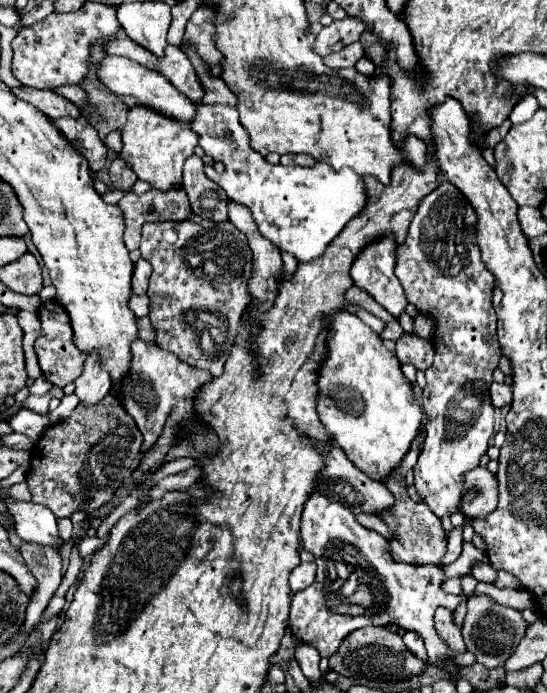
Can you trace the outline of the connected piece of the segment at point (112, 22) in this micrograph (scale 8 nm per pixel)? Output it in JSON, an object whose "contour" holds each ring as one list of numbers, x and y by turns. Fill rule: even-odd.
{"contour":[[86,2,80,10,70,14,52,12,44,20,20,28,12,40,12,74,32,88,56,90,58,86,80,84,90,70,90,50,98,40,112,40,118,36,122,26,116,20,116,8,106,4]]}

